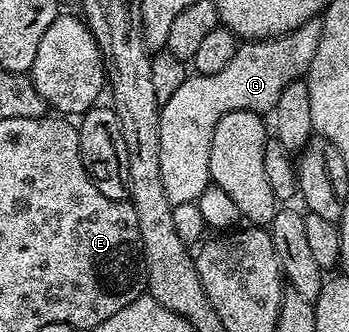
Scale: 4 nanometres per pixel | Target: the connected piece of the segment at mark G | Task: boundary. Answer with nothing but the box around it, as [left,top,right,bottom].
[159,17,323,204]

